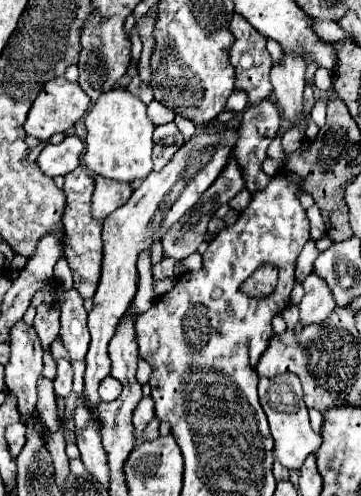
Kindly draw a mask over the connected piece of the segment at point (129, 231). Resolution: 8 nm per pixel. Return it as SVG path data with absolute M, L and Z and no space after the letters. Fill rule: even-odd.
M226 130L220 134L214 132L198 132L194 134L160 170L152 172L142 184L132 192L130 200L110 214L102 228L104 242L104 258L102 258L102 276L98 290L94 294L94 306L88 314L88 330L92 336L90 350L86 354L86 374L84 374L84 400L92 412L98 410L102 398L98 398L98 384L102 378L110 374L110 356L106 354L106 346L118 328L118 322L126 314L128 306L134 300L138 286L138 254L150 252L154 240L162 240L162 234L170 230L174 222L178 222L194 202L202 196L202 192L218 178L222 168L226 166L228 154L236 146L236 132Z

